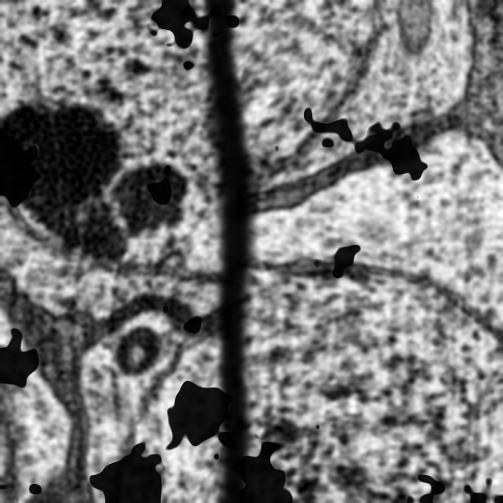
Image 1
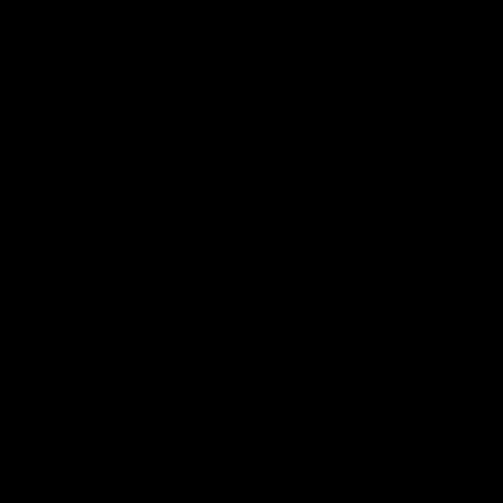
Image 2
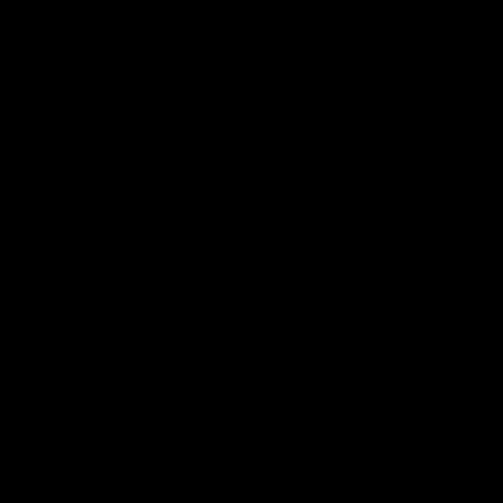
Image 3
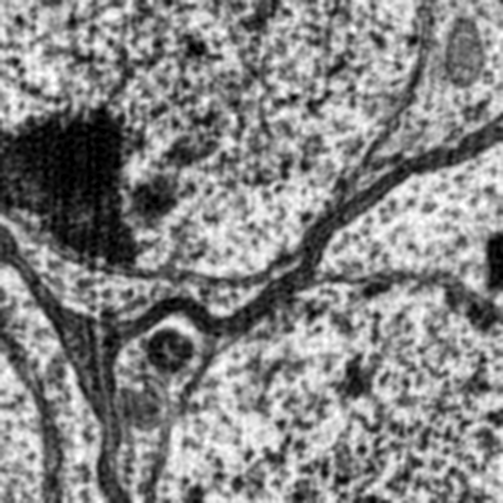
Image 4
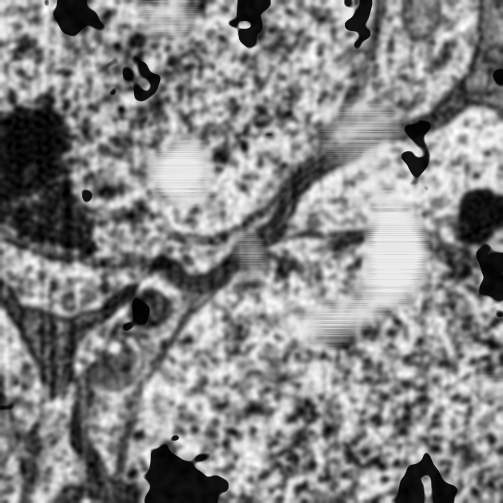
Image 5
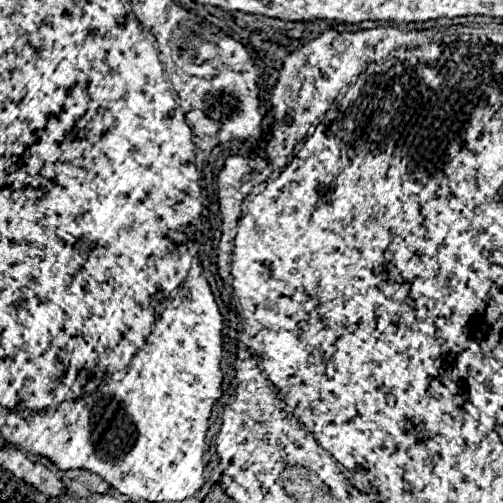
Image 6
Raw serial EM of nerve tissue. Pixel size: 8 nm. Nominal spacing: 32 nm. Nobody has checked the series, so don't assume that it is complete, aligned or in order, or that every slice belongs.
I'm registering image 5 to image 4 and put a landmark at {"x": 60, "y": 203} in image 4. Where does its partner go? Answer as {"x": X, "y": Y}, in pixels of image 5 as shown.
{"x": 9, "y": 186}

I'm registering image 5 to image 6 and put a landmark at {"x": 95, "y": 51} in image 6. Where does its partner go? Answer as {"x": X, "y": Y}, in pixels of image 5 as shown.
{"x": 183, "y": 444}

